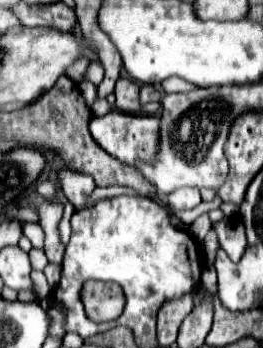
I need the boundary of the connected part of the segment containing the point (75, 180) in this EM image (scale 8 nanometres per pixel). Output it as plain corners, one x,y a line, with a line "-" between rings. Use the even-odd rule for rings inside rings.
63,167
57,171
57,177
61,183
61,191
65,197
75,205
75,209
81,209
91,191
95,189
95,181
91,175
83,175
79,171
71,171
69,167

